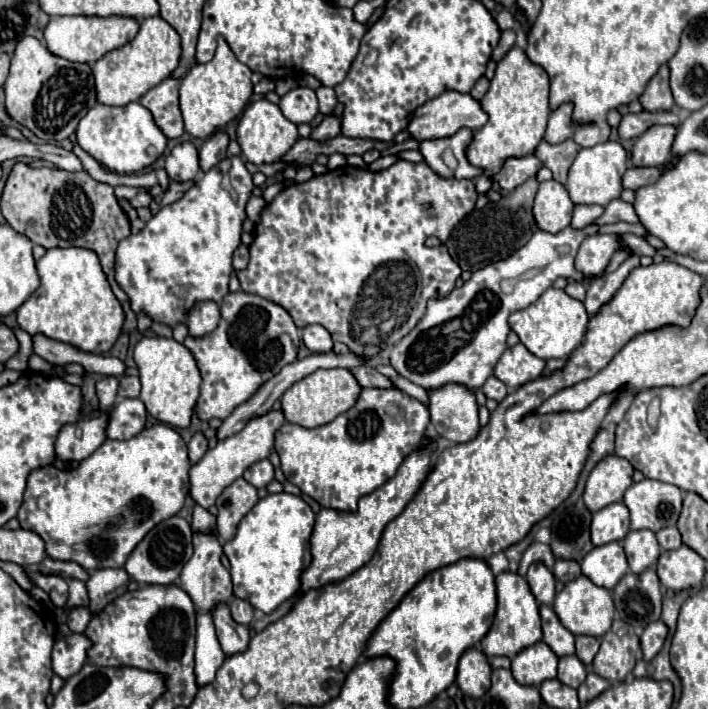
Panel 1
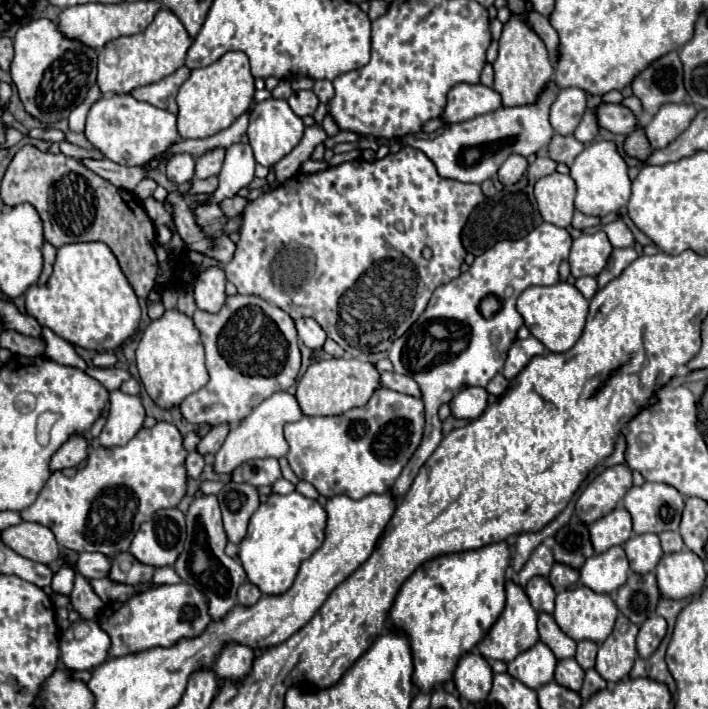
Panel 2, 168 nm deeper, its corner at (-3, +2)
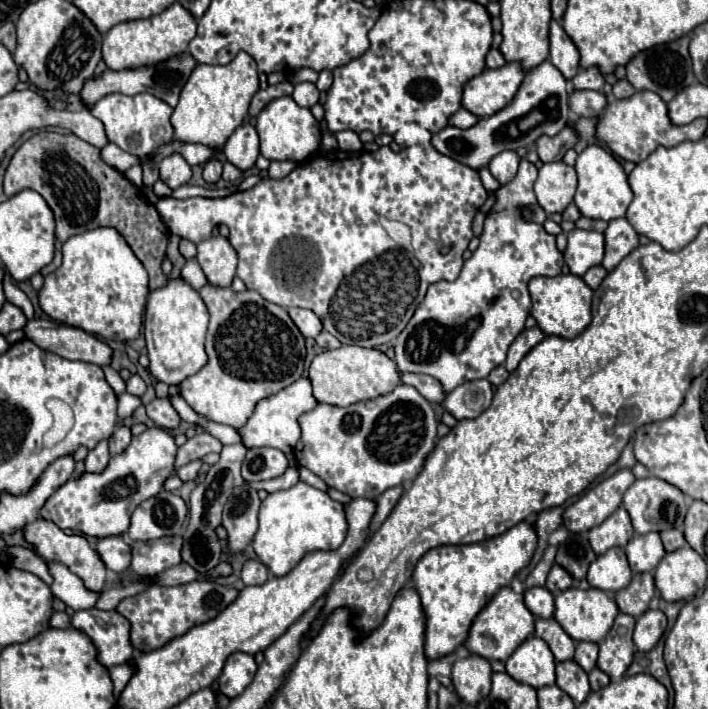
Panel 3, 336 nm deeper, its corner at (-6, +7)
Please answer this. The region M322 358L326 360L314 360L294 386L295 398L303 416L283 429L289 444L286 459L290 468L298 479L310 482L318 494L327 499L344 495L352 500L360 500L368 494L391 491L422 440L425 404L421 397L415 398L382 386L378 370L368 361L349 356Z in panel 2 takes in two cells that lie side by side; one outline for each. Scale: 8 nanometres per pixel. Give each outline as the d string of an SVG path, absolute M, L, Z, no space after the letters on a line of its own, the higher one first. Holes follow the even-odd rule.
M322 357L322 362L318 362L318 359L314 360L314 363L306 370L305 374L300 375L296 383L295 398L300 405L300 410L303 415L314 417L338 417L339 414L356 408L364 406L370 400L372 394L380 387L379 372L373 364L363 359L354 357Z
M382 385L372 394L364 406L351 408L338 417L314 417L303 415L300 420L289 423L283 433L289 444L286 459L298 479L310 482L318 494L329 499L344 495L360 500L368 494L384 494L391 491L394 482L406 467L422 440L425 427L425 404L421 397L394 392Z

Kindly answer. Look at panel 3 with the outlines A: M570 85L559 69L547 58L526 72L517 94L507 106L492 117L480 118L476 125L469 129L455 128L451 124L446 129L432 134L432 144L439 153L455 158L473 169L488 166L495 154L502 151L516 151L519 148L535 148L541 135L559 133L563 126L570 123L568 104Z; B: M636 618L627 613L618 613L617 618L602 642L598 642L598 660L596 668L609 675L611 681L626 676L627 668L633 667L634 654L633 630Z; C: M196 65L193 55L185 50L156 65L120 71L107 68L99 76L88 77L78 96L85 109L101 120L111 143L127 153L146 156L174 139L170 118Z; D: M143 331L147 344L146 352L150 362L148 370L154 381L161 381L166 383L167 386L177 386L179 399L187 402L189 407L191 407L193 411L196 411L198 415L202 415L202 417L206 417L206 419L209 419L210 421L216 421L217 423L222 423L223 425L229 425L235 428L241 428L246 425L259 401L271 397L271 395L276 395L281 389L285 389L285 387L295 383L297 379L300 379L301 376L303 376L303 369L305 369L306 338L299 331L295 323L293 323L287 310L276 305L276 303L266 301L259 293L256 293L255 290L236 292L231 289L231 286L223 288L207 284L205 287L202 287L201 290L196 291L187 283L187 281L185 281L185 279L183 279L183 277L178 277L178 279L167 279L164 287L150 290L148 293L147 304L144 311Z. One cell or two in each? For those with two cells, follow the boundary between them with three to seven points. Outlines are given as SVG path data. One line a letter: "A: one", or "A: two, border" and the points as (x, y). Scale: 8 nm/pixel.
A: one
B: one
C: two, border (173, 108), (158, 96), (145, 91), (133, 95), (111, 92), (103, 96), (89, 109)
D: two, border (199, 291), (209, 316), (203, 343), (207, 359), (201, 368), (176, 385)

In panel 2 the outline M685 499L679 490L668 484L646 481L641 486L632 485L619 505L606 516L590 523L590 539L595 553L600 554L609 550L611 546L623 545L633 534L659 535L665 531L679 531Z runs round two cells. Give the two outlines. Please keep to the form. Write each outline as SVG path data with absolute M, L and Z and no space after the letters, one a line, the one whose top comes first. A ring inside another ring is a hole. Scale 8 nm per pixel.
M644 482L641 486L634 486L624 495L622 501L632 516L633 533L661 534L665 531L679 531L680 521L685 508L685 497L679 490L668 484L659 482Z
M621 502L606 516L590 523L589 532L592 547L600 554L611 546L623 545L633 536L632 516Z

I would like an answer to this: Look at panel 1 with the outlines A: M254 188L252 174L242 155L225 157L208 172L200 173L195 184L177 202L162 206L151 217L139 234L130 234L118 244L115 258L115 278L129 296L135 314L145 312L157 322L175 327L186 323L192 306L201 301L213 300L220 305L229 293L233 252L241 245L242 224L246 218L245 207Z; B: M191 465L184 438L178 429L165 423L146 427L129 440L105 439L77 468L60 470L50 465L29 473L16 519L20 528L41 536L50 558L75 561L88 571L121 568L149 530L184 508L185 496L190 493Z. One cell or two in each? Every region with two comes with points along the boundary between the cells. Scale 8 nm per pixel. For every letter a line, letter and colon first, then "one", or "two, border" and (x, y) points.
A: one
B: one

